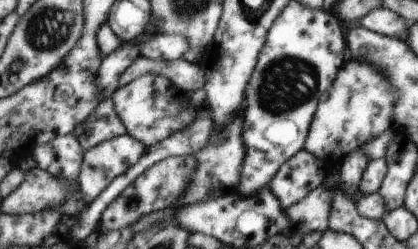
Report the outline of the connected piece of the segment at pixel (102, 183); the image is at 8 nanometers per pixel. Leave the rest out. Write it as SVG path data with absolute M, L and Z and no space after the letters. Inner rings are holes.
M126 133L85 150L84 163L77 177L83 201L92 203L115 177L140 161L146 148Z

